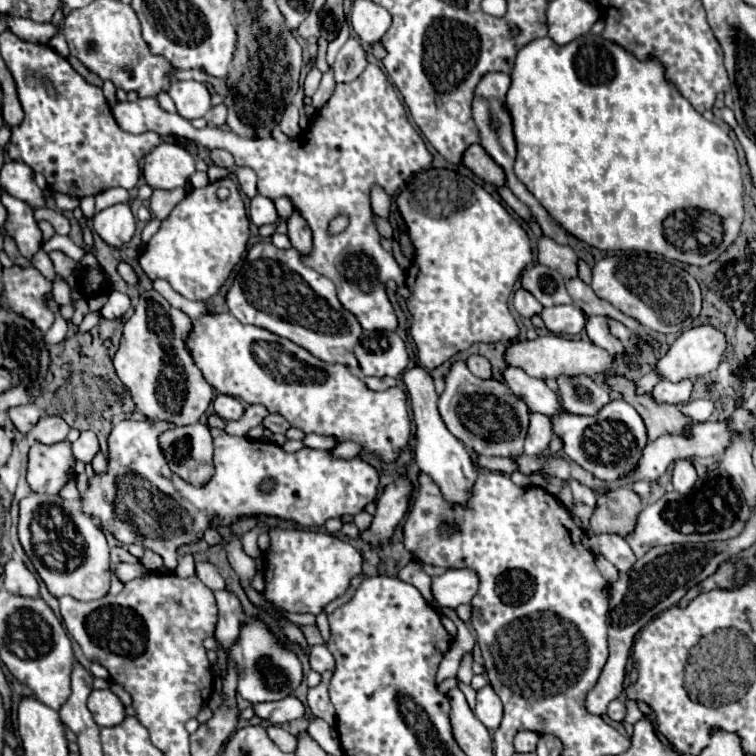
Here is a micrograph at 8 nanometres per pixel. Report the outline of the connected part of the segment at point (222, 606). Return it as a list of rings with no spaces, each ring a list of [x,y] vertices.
[[[228,590],[214,592],[216,604],[218,604],[218,624],[214,630],[216,642],[224,648],[228,654],[232,644],[238,640],[240,634],[240,618],[242,618],[242,604],[236,598],[236,594]]]

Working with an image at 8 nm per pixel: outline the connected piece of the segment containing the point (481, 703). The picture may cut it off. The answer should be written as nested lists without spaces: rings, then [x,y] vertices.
[[[486,684],[484,688],[478,690],[474,714],[476,714],[476,718],[478,718],[490,732],[494,732],[494,730],[500,726],[500,720],[502,720],[502,702],[500,702],[498,694],[494,692],[494,688],[492,688],[490,684]]]

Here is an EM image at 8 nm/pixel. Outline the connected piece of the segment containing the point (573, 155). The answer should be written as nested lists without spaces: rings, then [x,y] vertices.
[[[584,34],[574,42],[558,46],[552,38],[536,38],[518,50],[514,68],[510,72],[512,84],[506,94],[506,106],[512,116],[514,138],[516,138],[516,164],[514,172],[518,180],[534,194],[534,198],[546,208],[546,212],[572,236],[584,240],[586,244],[600,250],[642,250],[656,252],[686,264],[704,266],[720,256],[740,234],[742,218],[744,218],[744,200],[742,200],[742,176],[740,164],[736,158],[736,148],[730,136],[714,122],[706,120],[700,112],[696,112],[686,98],[678,92],[678,88],[666,80],[666,68],[654,56],[646,60],[638,60],[634,54],[624,50],[620,44],[602,38],[600,34]]]

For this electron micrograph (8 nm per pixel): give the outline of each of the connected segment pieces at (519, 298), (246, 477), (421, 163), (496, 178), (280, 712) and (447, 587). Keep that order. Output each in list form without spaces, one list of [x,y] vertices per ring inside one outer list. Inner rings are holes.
[[[524,288],[516,290],[514,294],[514,308],[520,316],[526,316],[526,318],[532,318],[534,314],[540,314],[542,312],[542,304]]]
[[[126,420],[120,422],[110,438],[110,454],[108,454],[108,472],[104,476],[94,476],[90,480],[88,492],[82,498],[82,510],[90,516],[96,516],[104,530],[108,530],[114,538],[128,544],[142,544],[154,552],[158,552],[164,560],[164,568],[176,570],[178,548],[182,544],[198,542],[202,532],[210,526],[212,516],[220,516],[224,524],[232,524],[240,516],[276,516],[294,520],[304,528],[320,528],[328,518],[358,514],[376,498],[378,492],[378,470],[368,464],[362,456],[344,460],[334,456],[330,450],[314,450],[302,448],[298,452],[284,452],[278,444],[248,440],[248,438],[230,438],[228,434],[220,434],[214,438],[214,466],[216,474],[204,488],[194,488],[188,482],[182,482],[176,474],[170,474],[162,450],[158,446],[158,434],[174,426],[166,426],[166,422],[154,422],[154,426],[146,422]]]
[[[368,64],[368,68],[348,84],[336,84],[332,98],[318,110],[310,128],[286,144],[274,138],[240,138],[230,130],[210,126],[196,130],[180,114],[164,112],[154,98],[118,102],[112,116],[124,132],[172,134],[206,148],[224,148],[234,156],[236,166],[252,168],[258,176],[258,194],[270,200],[286,196],[306,218],[314,234],[314,250],[302,258],[304,264],[334,284],[340,284],[338,300],[362,322],[364,330],[396,330],[398,318],[386,296],[386,282],[390,278],[404,278],[404,272],[392,254],[380,246],[380,234],[370,206],[370,188],[380,186],[392,196],[410,176],[430,166],[432,154],[410,124],[394,86],[376,64]],[[340,214],[348,216],[350,222],[344,232],[332,236],[328,222]]]
[[[474,144],[466,150],[466,154],[462,158],[462,164],[466,168],[470,168],[484,182],[490,182],[494,186],[504,186],[506,184],[504,170],[486,154],[486,150],[480,144]]]
[[[286,696],[278,702],[262,702],[254,704],[256,716],[262,720],[268,720],[270,724],[284,724],[294,718],[302,718],[306,712],[306,706],[296,696]]]
[[[470,568],[450,570],[442,576],[432,578],[432,594],[440,606],[456,608],[468,604],[478,590],[478,574]]]

